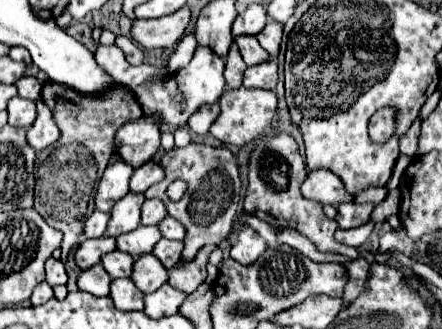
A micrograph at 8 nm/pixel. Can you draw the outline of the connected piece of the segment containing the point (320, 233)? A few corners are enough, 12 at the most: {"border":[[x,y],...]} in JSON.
{"border":[[287,132],[251,154],[243,208],[293,228],[319,252],[357,258],[333,240],[337,222],[299,188],[305,162]]}

